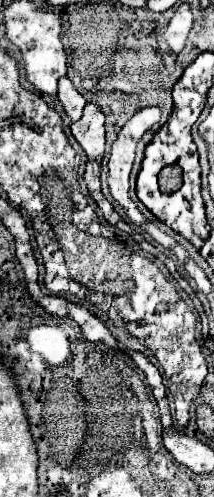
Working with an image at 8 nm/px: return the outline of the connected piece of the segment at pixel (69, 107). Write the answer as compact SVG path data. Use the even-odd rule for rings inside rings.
M64 76L58 80L58 94L56 98L62 102L64 112L68 114L68 118L74 122L82 116L82 110L86 106L86 100L82 98L82 94L72 86L72 82Z

